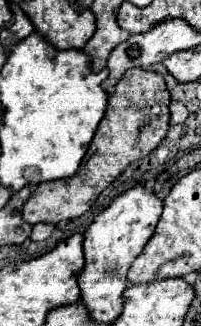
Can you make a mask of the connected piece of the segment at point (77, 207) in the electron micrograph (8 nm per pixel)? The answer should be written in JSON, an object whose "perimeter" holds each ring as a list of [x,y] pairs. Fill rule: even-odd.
{"perimeter":[[[129,69],[117,83],[115,93],[109,97],[105,117],[97,127],[83,165],[73,177],[37,185],[23,207],[23,219],[31,225],[59,223],[63,219],[75,219],[87,213],[99,193],[107,189],[129,163],[147,157],[163,141],[169,129],[169,103],[171,95],[159,73],[151,69]]]}

